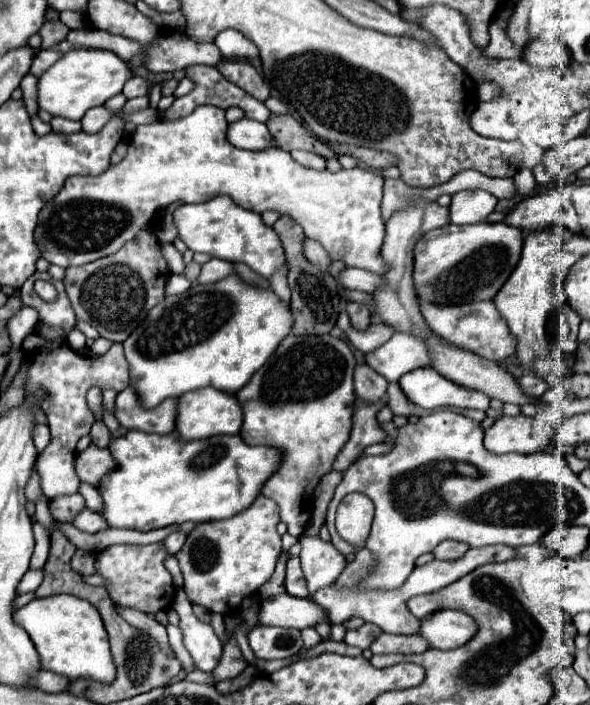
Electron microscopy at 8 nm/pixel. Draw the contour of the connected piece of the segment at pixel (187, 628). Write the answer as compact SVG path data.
M176 591L174 601L172 601L174 611L180 617L178 627L182 629L182 639L184 639L184 647L188 649L188 653L194 659L196 669L200 671L212 671L222 655L222 643L216 637L214 629L210 623L200 621L194 611L190 601L186 599L184 591Z

